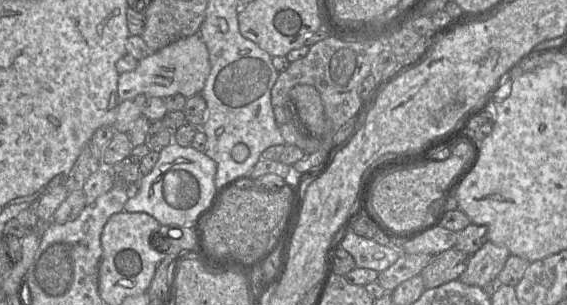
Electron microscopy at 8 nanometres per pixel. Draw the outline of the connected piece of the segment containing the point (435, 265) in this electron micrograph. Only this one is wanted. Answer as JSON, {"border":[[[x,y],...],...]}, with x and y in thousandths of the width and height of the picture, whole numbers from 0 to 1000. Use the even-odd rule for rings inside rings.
{"border":[[[801,810],[764,836],[762,856],[743,889],[750,944],[769,944],[810,915],[825,872],[829,839]]]}

